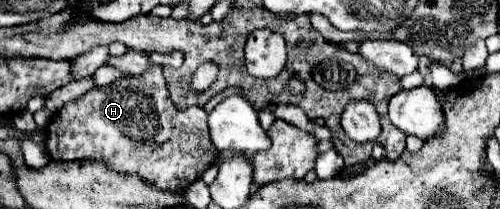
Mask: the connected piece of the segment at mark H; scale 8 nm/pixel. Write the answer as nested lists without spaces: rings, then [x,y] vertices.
[[[153,66],[139,76],[121,78],[107,88],[91,90],[81,98],[67,102],[59,112],[55,112],[51,124],[47,126],[45,146],[51,160],[105,160],[105,164],[109,164],[115,172],[137,174],[147,184],[167,192],[185,192],[185,188],[199,180],[219,156],[209,140],[207,112],[197,106],[185,112],[177,110],[169,96],[161,66]]]

